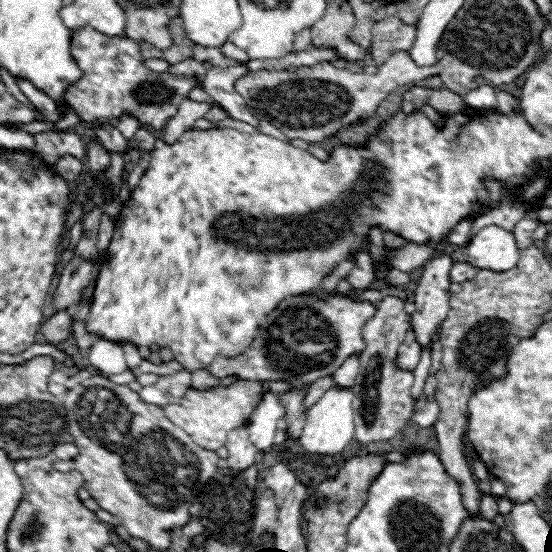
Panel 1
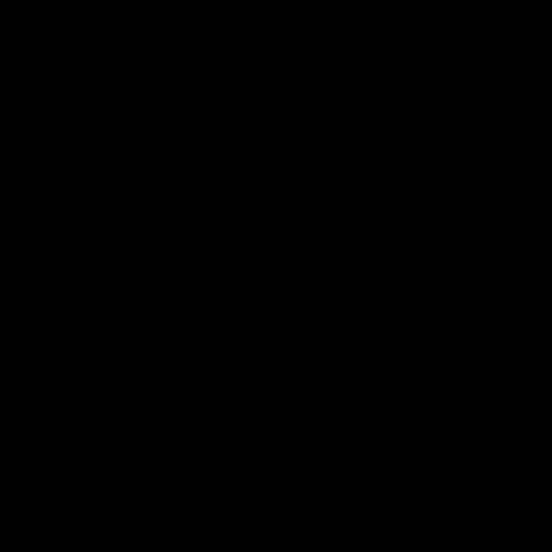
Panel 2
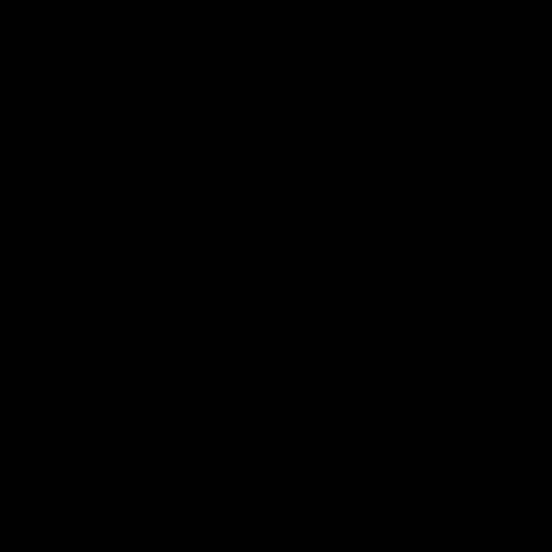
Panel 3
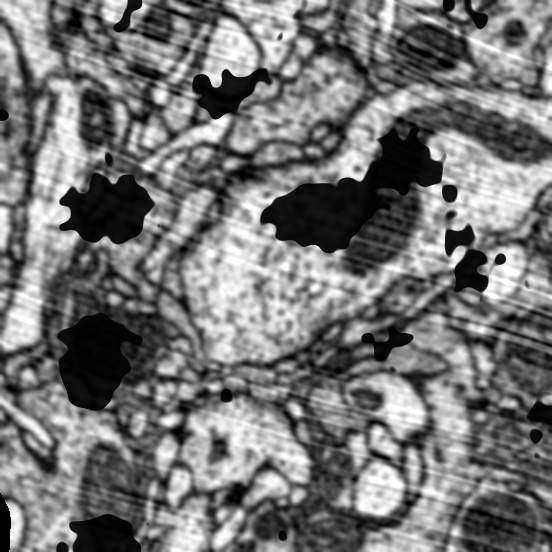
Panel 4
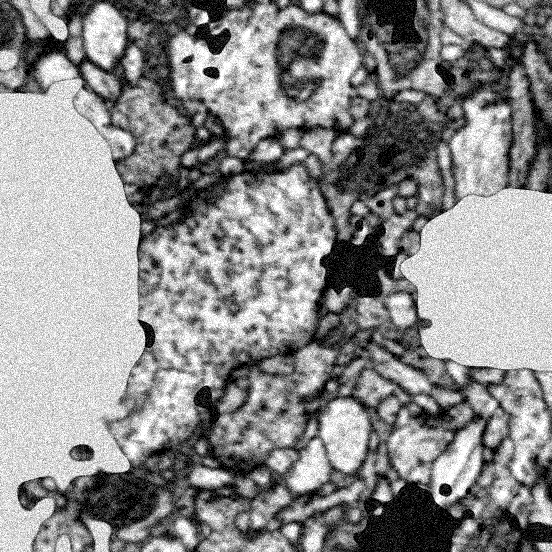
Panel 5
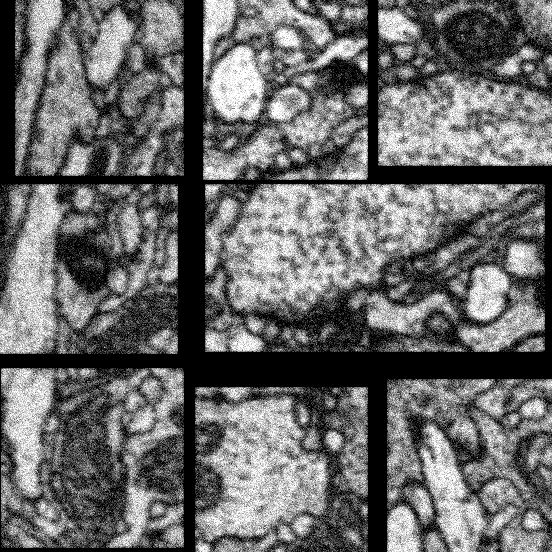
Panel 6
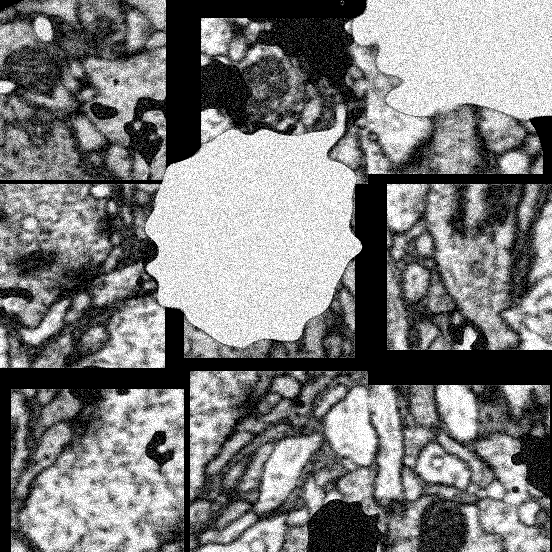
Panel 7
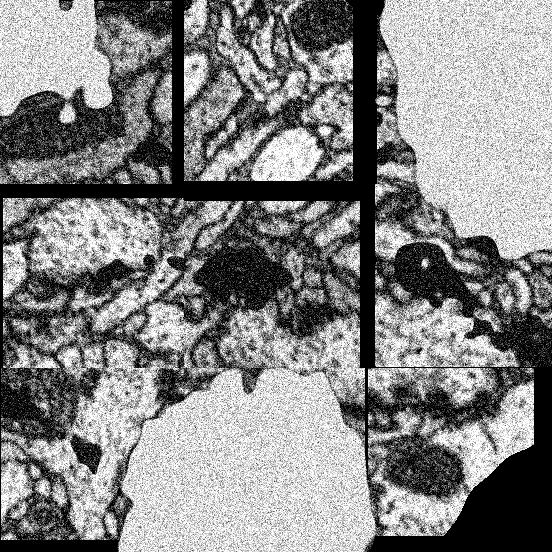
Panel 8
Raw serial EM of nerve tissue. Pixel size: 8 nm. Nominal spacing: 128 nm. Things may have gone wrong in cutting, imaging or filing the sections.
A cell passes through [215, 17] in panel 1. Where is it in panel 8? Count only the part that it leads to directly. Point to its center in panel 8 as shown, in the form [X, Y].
[286, 162]

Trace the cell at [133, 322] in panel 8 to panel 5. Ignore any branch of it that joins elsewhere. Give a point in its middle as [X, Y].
[341, 148]

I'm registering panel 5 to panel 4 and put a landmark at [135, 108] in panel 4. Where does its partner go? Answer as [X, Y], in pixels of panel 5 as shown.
[424, 381]

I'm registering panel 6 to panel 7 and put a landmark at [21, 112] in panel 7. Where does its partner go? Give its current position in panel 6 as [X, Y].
[356, 538]

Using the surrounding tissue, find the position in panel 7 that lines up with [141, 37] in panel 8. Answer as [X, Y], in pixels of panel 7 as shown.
[523, 325]

